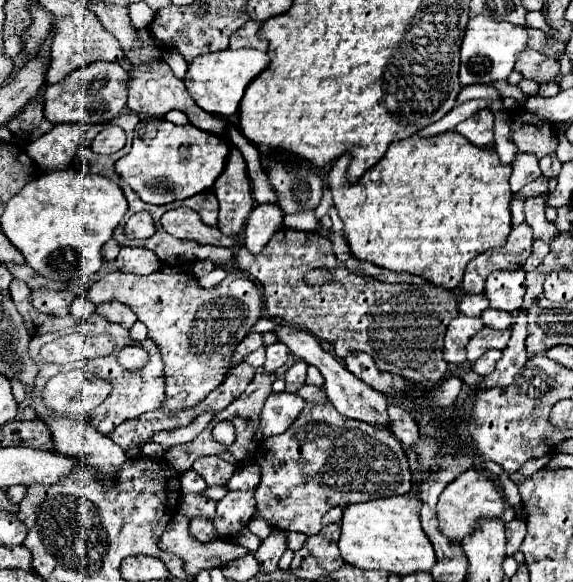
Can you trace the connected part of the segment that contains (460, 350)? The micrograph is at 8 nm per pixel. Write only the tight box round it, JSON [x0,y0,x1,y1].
[445,314,483,364]

